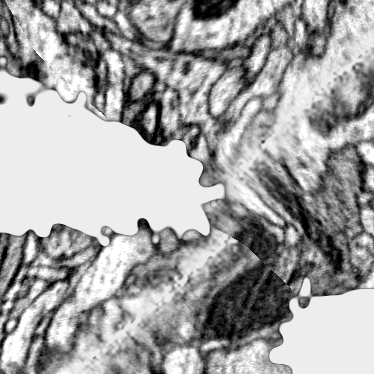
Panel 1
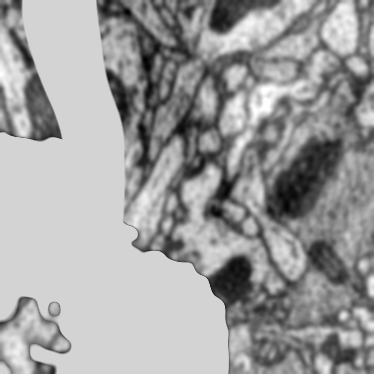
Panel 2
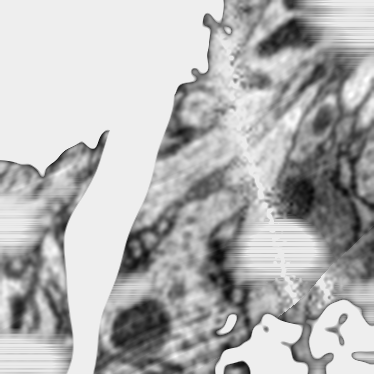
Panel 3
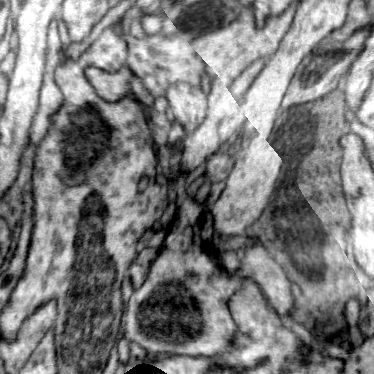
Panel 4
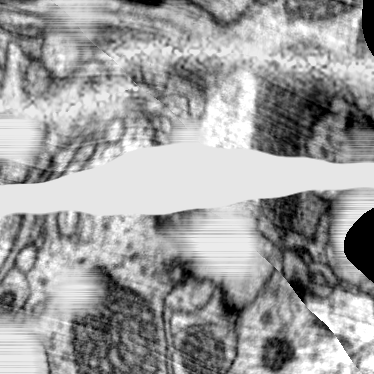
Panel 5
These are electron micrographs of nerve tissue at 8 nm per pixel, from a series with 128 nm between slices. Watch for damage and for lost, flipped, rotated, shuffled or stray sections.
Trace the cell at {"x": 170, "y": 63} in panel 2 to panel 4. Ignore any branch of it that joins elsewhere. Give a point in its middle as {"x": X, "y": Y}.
{"x": 189, "y": 106}

